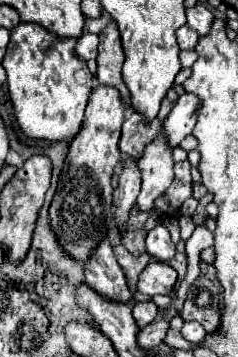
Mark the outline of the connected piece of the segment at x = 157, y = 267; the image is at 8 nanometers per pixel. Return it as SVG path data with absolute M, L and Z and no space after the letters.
M151 262L139 276L137 288L147 296L171 294L177 284L177 272L165 262Z

